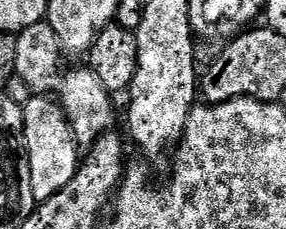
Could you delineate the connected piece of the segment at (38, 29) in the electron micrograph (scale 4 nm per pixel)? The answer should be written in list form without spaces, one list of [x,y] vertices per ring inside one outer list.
[[[42,21],[23,29],[16,36],[16,41],[16,78],[24,81],[30,92],[52,93],[55,96],[56,102],[61,104],[61,108],[69,119],[73,135],[77,138],[78,148],[91,148],[104,134],[114,130],[114,96],[88,66],[82,65],[82,67],[73,67],[70,71],[65,71],[65,63],[61,60],[61,57],[63,58],[61,43],[48,23]]]

